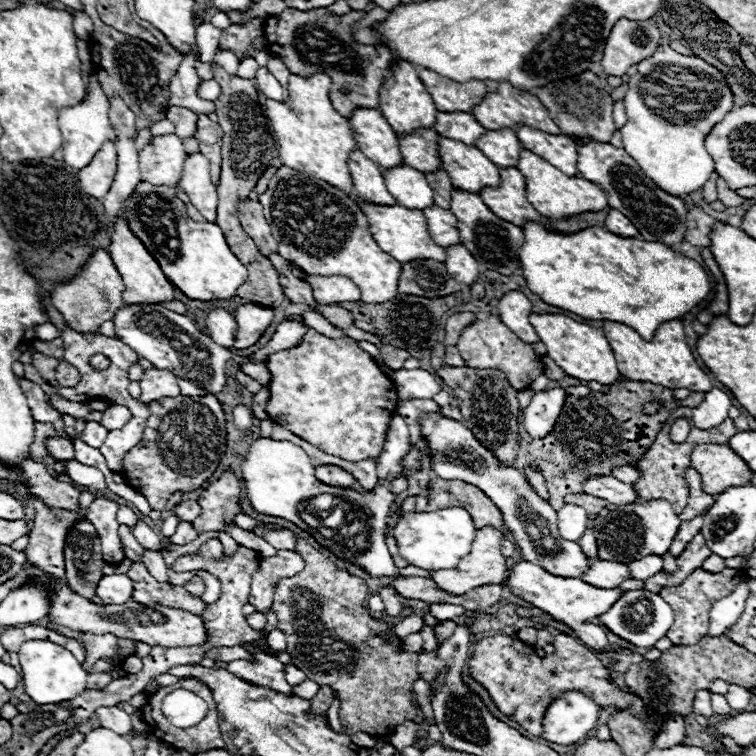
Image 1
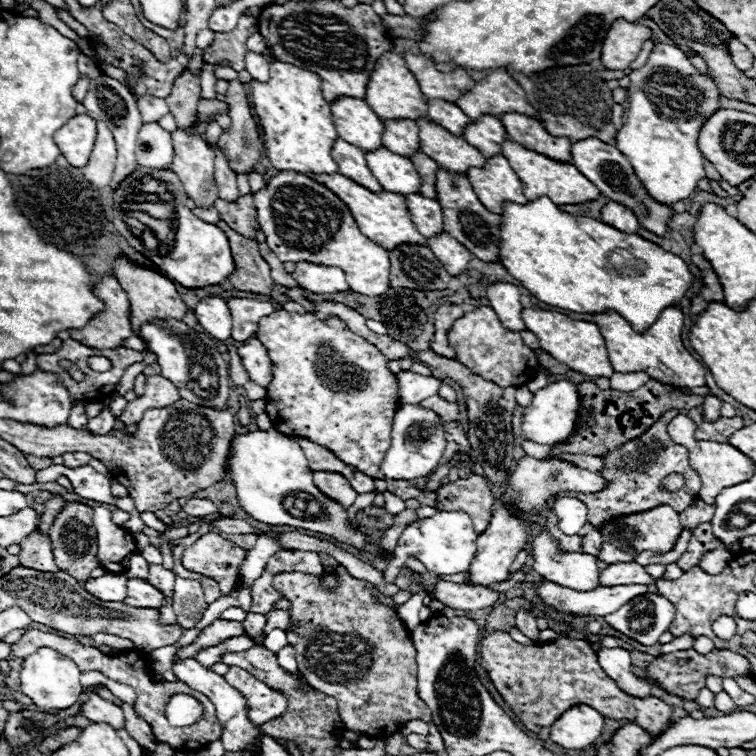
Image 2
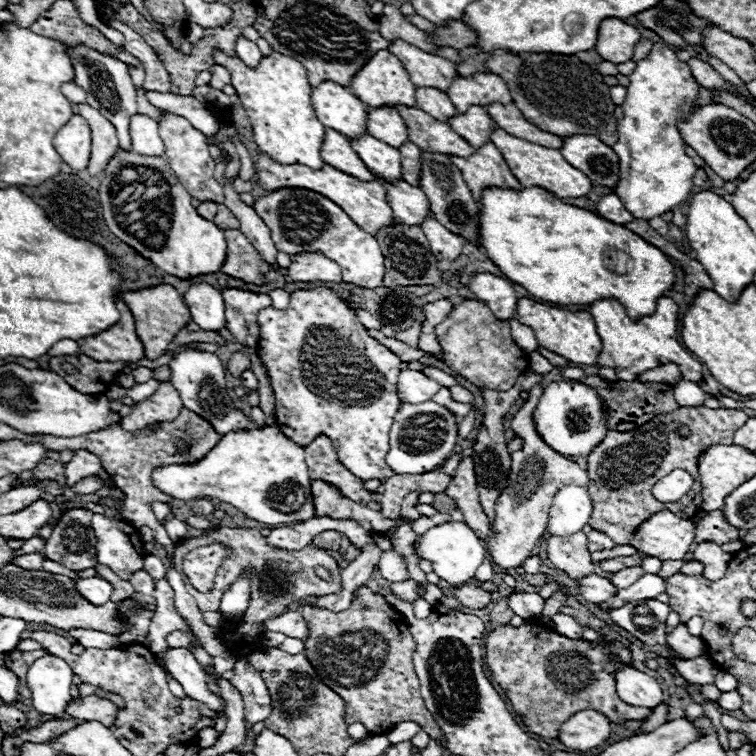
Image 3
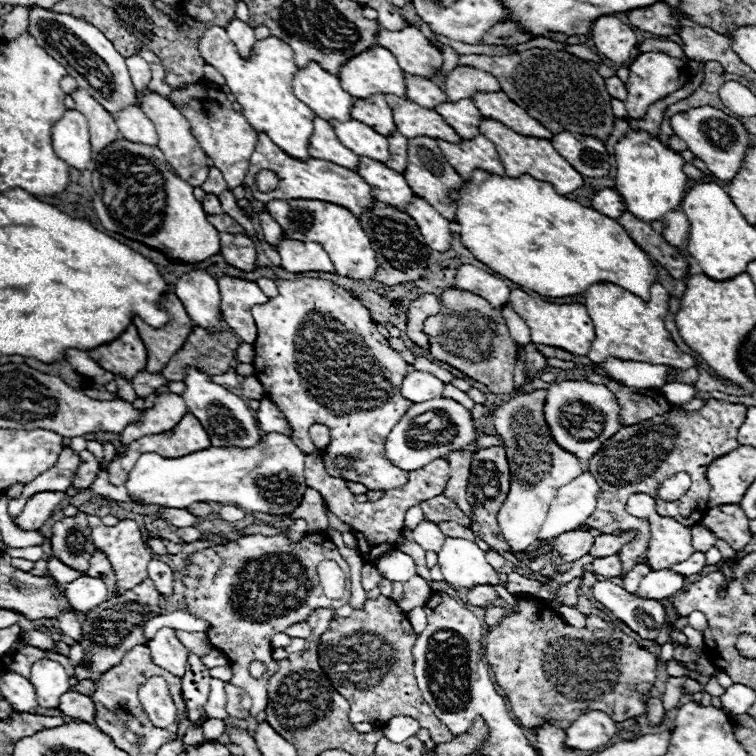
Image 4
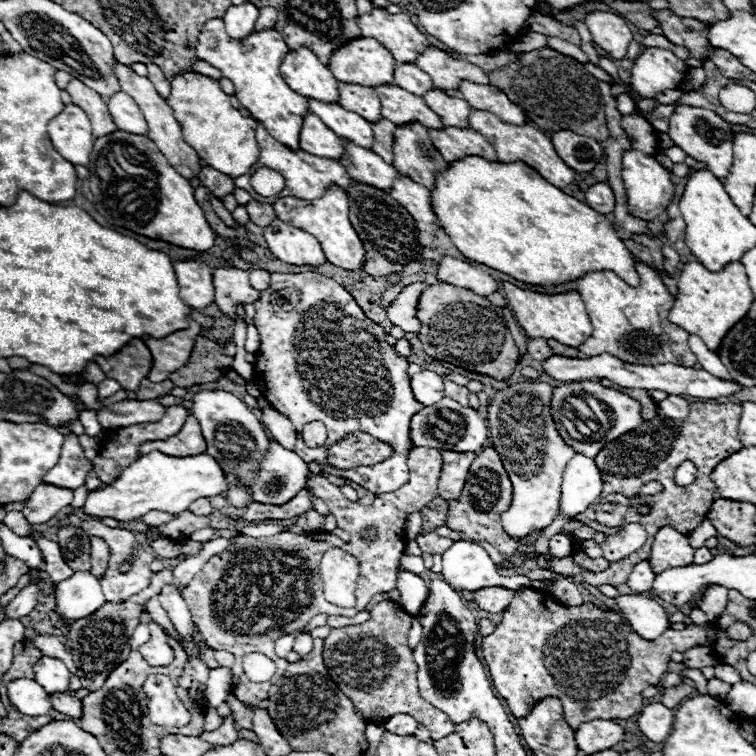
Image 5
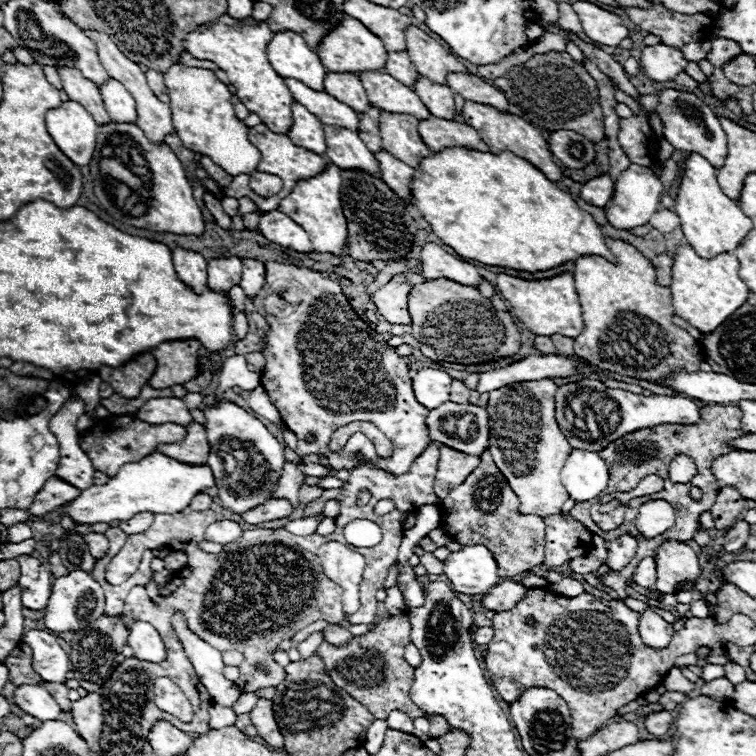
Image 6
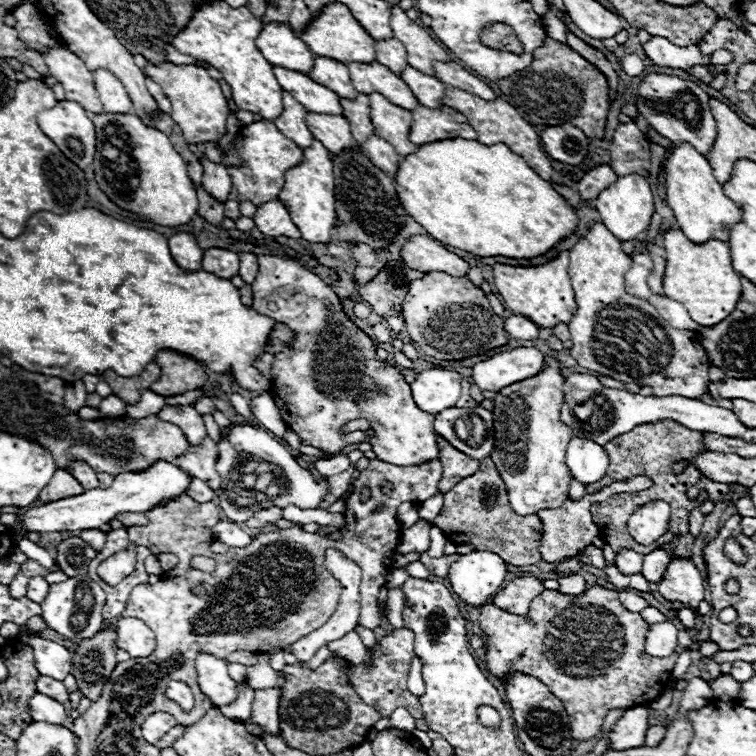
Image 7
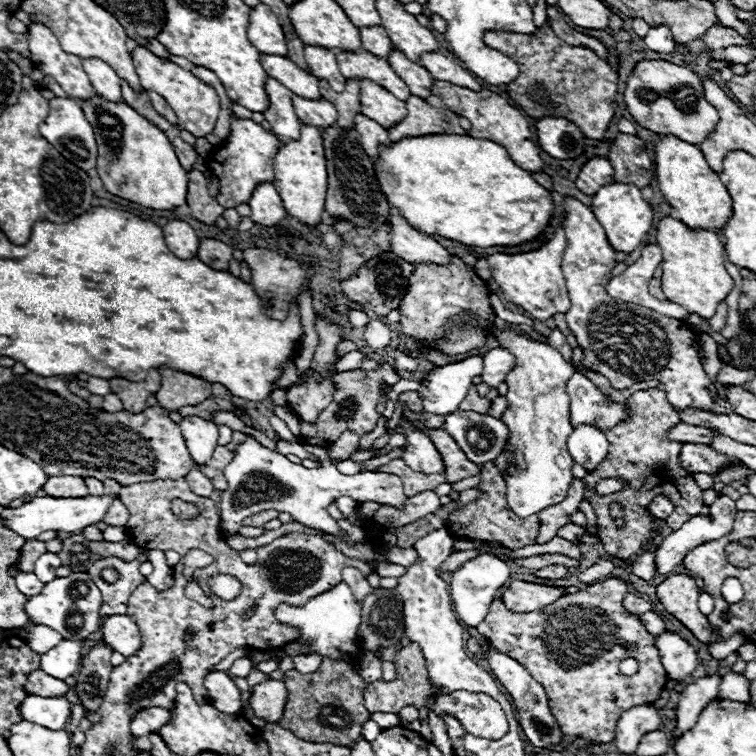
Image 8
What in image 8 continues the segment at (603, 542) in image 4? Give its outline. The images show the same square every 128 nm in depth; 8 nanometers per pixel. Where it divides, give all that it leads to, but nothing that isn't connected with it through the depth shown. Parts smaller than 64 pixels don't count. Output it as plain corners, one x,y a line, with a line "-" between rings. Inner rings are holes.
652,548
644,550
644,554
638,554
636,560
632,562
630,572
636,574
636,576
640,576
640,578
646,580
646,582
654,580
654,578
658,576
658,570
656,570
656,558
654,558
654,556
656,556
656,554
654,554

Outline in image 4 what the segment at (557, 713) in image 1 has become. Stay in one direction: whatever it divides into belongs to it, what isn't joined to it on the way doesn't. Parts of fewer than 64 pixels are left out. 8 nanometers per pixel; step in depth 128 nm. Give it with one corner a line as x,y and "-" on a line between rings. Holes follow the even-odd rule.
592,710
582,714
568,730
566,744
568,748
578,750
598,750
608,746
608,742
616,736
616,722
612,722
604,712

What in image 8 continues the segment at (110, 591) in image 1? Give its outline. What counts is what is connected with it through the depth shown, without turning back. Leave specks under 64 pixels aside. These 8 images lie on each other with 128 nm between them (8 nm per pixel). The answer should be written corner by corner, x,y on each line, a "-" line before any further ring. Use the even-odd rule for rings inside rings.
74,572
66,578
56,578
48,582
38,596
30,596
28,604
24,606
24,612
30,622
48,626
68,640
84,640
96,630
100,630
102,622
98,614
100,604
102,604
102,594
98,586
90,580
90,576
86,572

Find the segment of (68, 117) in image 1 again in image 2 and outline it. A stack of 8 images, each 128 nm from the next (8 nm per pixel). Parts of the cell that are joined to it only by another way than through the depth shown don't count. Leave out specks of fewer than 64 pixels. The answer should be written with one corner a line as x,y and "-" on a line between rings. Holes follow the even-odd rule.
76,114
56,132
54,140
68,164
82,168
96,142
96,120
88,114

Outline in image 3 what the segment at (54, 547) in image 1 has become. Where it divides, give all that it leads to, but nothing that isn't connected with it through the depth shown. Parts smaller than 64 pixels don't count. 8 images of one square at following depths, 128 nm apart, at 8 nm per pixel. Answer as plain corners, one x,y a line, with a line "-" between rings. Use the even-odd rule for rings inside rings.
26,554
26,556
18,556
14,564
24,570
36,570
36,568
42,568
42,560
44,560
42,554

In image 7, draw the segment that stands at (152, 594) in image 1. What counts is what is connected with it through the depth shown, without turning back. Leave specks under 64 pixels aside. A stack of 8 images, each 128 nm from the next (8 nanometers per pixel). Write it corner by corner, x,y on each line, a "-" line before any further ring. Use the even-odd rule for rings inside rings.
82,530
80,532
80,538
84,542
88,542
96,550
104,548
104,544
106,544
106,532
102,532
102,530

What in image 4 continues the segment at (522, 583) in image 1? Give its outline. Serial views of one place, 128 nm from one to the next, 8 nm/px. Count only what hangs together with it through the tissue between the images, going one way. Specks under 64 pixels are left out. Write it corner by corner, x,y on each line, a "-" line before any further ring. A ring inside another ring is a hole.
652,570
640,584
640,588
636,590
638,596
648,596
654,600
662,600
662,598
672,598
678,592
688,588
688,578
680,576
672,570

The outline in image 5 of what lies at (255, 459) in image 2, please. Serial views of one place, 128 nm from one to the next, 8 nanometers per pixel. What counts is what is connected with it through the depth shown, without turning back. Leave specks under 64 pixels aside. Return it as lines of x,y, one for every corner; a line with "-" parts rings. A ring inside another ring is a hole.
272,440
262,460
262,470
252,486
254,500
262,504
284,504
306,486
308,464
292,450
-
154,450
140,456
128,468
124,468
112,486
92,490
82,506
82,512
96,518
114,518
120,522
130,522
144,516
150,510
180,514
188,510
190,502
198,498
218,496
226,490
228,484
220,464
216,464
212,456
206,456
206,452
188,458
176,458

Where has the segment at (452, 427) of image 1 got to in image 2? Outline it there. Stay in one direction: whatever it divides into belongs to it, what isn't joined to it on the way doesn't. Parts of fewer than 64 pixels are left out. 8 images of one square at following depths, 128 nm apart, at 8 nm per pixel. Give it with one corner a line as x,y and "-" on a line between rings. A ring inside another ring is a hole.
548,530
534,536
530,542
534,554
534,570
542,574
546,580
552,580
560,586
568,586
574,590
590,590
600,586
598,558
588,554
562,554
558,546
552,542

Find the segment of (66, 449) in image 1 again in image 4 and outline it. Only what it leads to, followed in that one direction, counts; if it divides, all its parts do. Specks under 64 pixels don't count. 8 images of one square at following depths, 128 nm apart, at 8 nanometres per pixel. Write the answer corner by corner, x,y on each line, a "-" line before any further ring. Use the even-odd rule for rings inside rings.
88,450
80,452
80,458
82,458
82,462
80,462
80,468
78,468
76,476
74,476
72,486
82,490
82,488
90,488
94,484
96,476
98,476
98,470
100,470
100,464
98,464
96,456
92,452
88,452

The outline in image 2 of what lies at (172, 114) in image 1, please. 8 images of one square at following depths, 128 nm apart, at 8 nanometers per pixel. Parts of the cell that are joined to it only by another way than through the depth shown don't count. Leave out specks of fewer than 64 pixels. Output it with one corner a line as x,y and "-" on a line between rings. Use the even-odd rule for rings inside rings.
184,70
180,78
176,78
172,92
166,96
166,104
174,114
178,128
192,126
198,98
200,98
200,80
190,70

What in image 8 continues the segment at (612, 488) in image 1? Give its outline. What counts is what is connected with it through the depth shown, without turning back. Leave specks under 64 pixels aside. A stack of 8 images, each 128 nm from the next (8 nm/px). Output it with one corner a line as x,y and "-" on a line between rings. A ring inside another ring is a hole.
494,318
488,326
490,336
508,352
514,354
516,364
508,372
508,410
502,422
510,428
510,440
504,452
494,460
506,480
506,500
510,508
526,518
540,510
554,506
566,498
566,490
572,482
572,456
566,450
566,440
572,434
570,426
570,398
566,382
574,374
570,362
550,346
532,340
526,332
510,326
502,318

